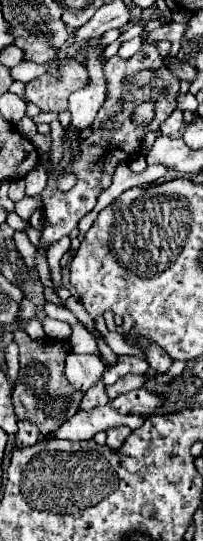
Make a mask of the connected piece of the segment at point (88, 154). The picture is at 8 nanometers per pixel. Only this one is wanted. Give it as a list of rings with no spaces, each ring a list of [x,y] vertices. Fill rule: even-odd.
[[[145,42],[141,46],[141,50],[137,54],[133,54],[131,58],[119,58],[119,56],[111,56],[105,62],[105,77],[107,80],[107,100],[101,108],[101,112],[97,114],[95,122],[91,124],[91,136],[89,138],[81,138],[77,150],[75,150],[75,158],[69,160],[69,152],[71,152],[71,144],[69,138],[63,136],[63,160],[61,162],[69,162],[69,170],[75,172],[77,176],[77,184],[69,190],[69,192],[59,192],[57,190],[57,174],[63,172],[63,166],[51,166],[51,162],[45,164],[45,170],[49,174],[47,178],[47,186],[41,192],[41,200],[43,200],[43,214],[45,214],[45,224],[43,224],[43,232],[41,232],[41,244],[47,246],[51,242],[61,240],[63,236],[71,234],[71,230],[77,226],[77,222],[89,214],[93,210],[93,206],[97,204],[97,196],[111,186],[111,178],[113,172],[119,164],[129,164],[133,158],[139,156],[139,148],[141,142],[145,140],[145,134],[151,130],[159,130],[161,122],[167,120],[167,116],[175,110],[177,104],[177,94],[179,94],[179,78],[173,76],[163,60],[159,58],[155,46],[151,42]],[[141,70],[155,70],[157,72],[157,80],[153,80],[151,84],[145,86],[133,86],[131,82],[127,82],[129,76],[133,76],[135,72]],[[163,86],[169,86],[167,96],[159,96],[159,90]],[[147,100],[157,100],[157,116],[153,118],[153,122],[147,128],[137,128],[131,122],[131,114],[135,110],[137,104],[147,102]]]

